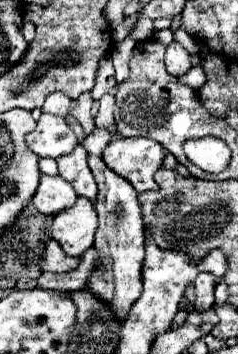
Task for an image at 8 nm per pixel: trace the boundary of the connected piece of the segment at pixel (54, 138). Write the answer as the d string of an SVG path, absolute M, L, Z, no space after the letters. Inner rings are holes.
M41 115L35 131L27 135L27 147L39 157L61 157L77 147L77 135L65 117Z

